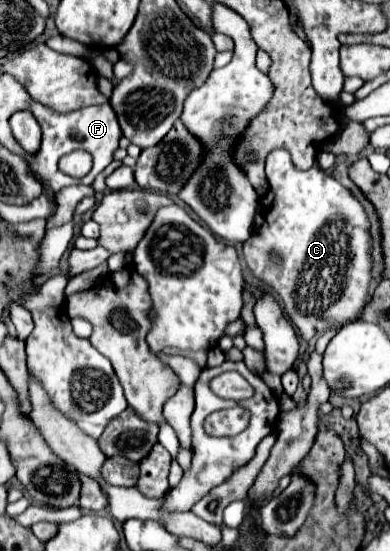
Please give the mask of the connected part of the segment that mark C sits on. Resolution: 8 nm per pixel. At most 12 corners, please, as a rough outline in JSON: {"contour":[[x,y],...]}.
{"contour":[[268,154],[242,244],[304,340],[360,318],[370,220],[320,168]]}

